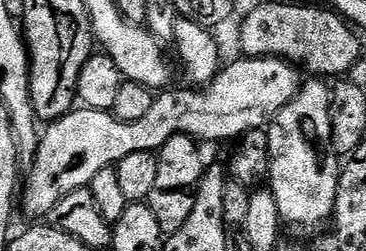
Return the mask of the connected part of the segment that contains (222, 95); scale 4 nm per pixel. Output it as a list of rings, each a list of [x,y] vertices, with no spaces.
[[[278,56],[237,59],[222,66],[210,84],[197,90],[185,86],[179,92],[159,91],[152,110],[148,110],[144,118],[136,118],[136,122],[126,124],[110,112],[78,106],[54,123],[47,123],[30,166],[30,181],[20,192],[20,212],[30,222],[41,221],[49,217],[56,202],[76,190],[89,188],[100,170],[117,166],[128,154],[157,153],[173,136],[192,136],[199,142],[233,141],[257,128],[269,129],[276,114],[280,114],[298,92],[299,69]]]

